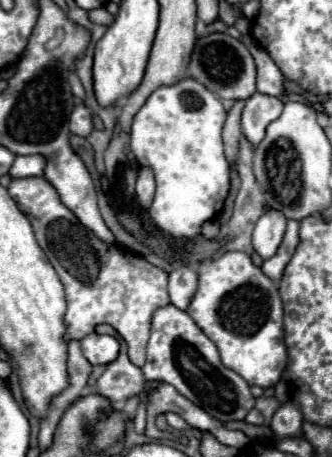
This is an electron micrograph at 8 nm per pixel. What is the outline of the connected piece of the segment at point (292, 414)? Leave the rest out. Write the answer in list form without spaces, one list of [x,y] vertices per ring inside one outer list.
[[[285,403],[273,415],[273,433],[279,439],[285,439],[285,437],[303,437],[301,423],[303,423],[301,411],[293,403]]]

